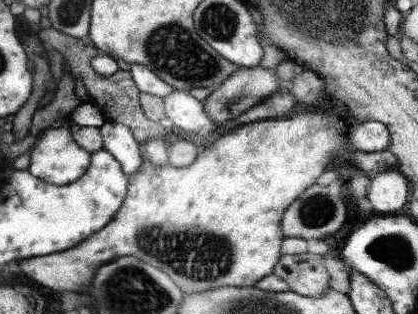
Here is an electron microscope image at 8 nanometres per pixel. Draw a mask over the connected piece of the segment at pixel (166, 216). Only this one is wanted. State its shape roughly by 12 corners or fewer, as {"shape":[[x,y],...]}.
{"shape":[[327,110],[248,122],[127,176],[116,217],[21,259],[87,293],[114,257],[182,293],[273,273],[284,210],[342,149]]}

